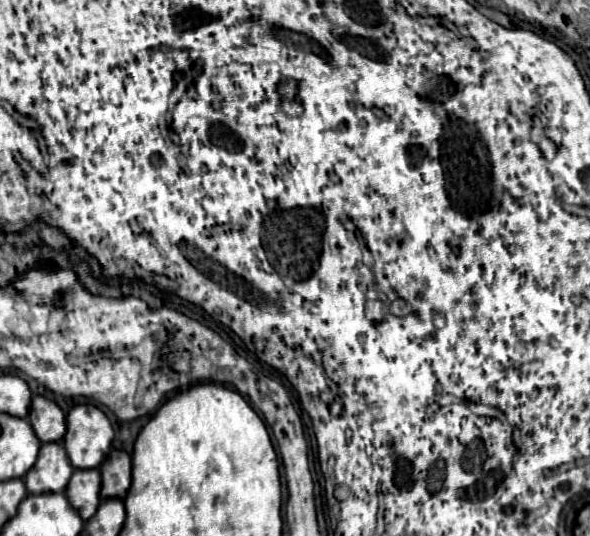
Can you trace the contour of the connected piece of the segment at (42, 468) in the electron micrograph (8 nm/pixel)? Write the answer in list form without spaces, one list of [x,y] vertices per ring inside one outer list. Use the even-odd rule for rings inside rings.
[[[47,442],[39,448],[35,466],[25,474],[27,492],[65,492],[73,466],[67,458],[63,442]]]

